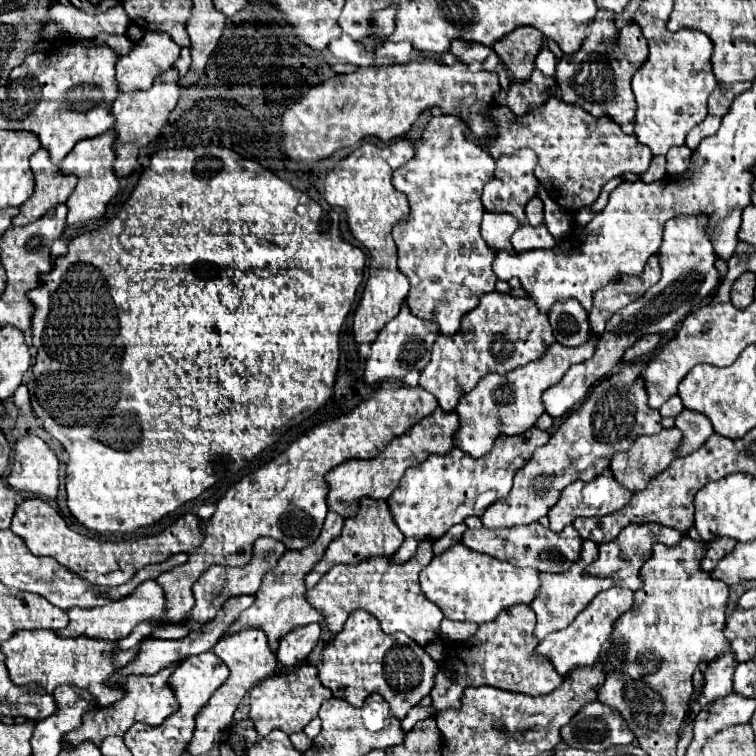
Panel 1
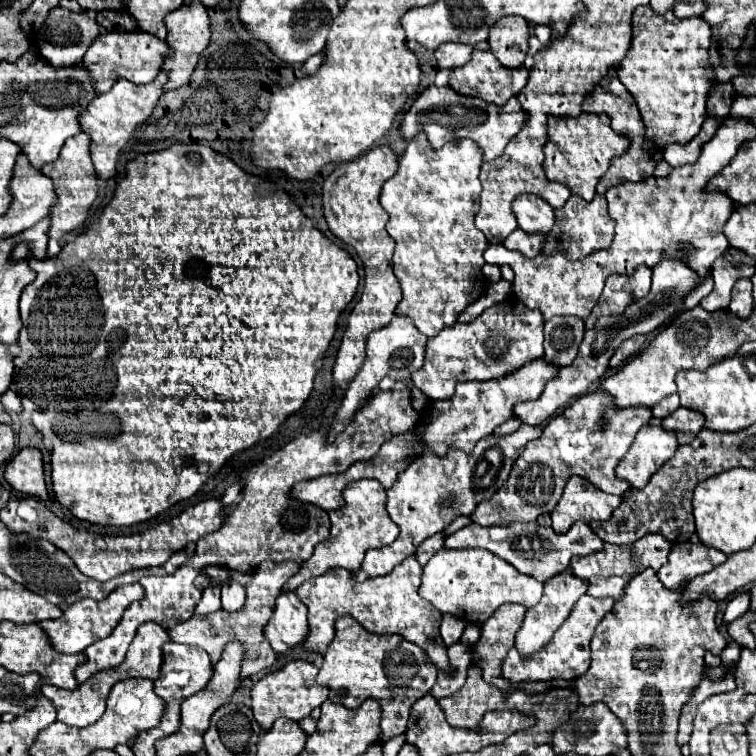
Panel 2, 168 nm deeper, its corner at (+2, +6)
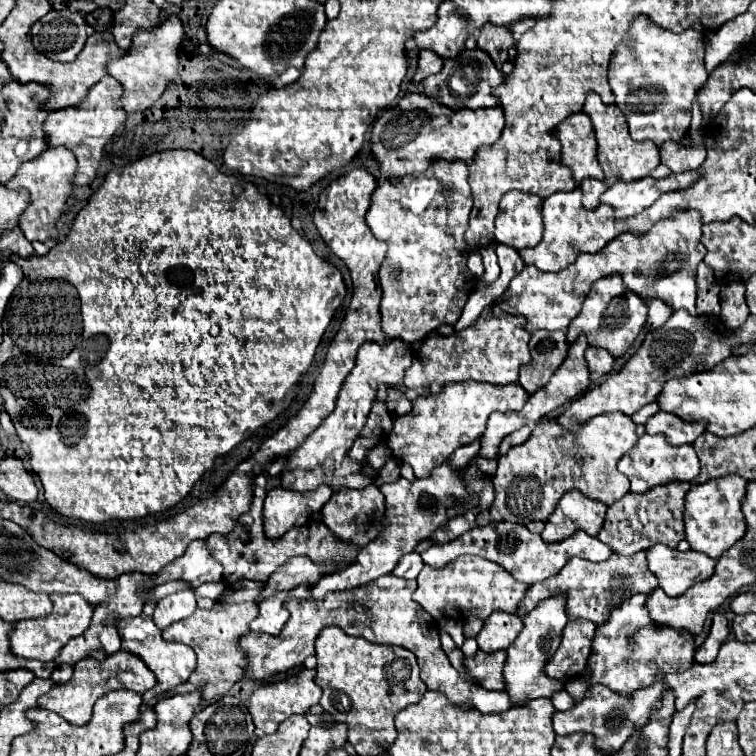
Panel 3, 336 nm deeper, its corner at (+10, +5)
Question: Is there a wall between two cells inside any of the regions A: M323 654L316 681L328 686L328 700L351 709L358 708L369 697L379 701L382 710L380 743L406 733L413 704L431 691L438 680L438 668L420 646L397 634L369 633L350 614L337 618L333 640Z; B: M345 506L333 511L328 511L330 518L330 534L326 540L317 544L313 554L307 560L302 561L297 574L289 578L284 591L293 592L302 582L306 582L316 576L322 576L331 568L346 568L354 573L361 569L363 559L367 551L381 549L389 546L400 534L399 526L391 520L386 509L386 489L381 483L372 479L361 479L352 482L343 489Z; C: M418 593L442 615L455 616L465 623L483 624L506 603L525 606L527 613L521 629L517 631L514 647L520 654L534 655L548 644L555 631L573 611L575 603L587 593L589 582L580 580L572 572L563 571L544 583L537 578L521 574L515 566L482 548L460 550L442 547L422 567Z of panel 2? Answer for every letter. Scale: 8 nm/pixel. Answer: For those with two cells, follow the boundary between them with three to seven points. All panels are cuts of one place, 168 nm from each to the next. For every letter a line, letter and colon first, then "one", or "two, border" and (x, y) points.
A: one
B: one
C: two, border (544, 583), (540, 599), (536, 604), (527, 608)

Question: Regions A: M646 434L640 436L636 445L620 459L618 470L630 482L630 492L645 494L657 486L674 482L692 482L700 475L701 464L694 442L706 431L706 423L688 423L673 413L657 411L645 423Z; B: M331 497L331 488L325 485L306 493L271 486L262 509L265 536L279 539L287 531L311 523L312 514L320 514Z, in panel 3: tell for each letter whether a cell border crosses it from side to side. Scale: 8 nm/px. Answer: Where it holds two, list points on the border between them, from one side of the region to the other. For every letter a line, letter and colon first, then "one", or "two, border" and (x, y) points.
A: two, border (646, 434), (660, 433), (673, 445), (693, 444)
B: one

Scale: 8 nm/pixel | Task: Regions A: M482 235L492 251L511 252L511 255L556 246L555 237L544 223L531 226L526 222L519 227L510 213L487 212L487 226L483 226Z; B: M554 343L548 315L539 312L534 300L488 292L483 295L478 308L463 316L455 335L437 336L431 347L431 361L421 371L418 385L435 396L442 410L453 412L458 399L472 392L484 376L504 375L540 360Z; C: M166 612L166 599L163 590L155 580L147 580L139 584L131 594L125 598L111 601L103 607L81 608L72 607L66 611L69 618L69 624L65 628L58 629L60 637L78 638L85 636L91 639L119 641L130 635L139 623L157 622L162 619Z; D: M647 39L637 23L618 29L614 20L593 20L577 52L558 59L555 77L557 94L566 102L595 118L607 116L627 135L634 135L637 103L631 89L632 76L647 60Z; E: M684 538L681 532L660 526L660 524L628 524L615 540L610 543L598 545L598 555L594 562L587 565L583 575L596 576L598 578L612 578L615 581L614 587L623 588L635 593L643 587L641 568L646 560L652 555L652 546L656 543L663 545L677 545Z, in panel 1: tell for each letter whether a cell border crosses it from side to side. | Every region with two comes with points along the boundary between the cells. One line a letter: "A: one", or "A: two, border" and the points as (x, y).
A: two, border (519, 227), (510, 236), (510, 244), (516, 252)
B: one
C: one
D: one
E: one

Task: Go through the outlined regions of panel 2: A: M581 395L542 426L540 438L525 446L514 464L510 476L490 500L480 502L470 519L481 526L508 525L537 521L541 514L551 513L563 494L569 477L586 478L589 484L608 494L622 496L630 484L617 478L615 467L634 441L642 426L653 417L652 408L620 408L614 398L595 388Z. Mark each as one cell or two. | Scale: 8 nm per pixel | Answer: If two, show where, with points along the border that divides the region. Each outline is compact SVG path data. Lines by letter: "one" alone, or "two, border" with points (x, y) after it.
A: one

